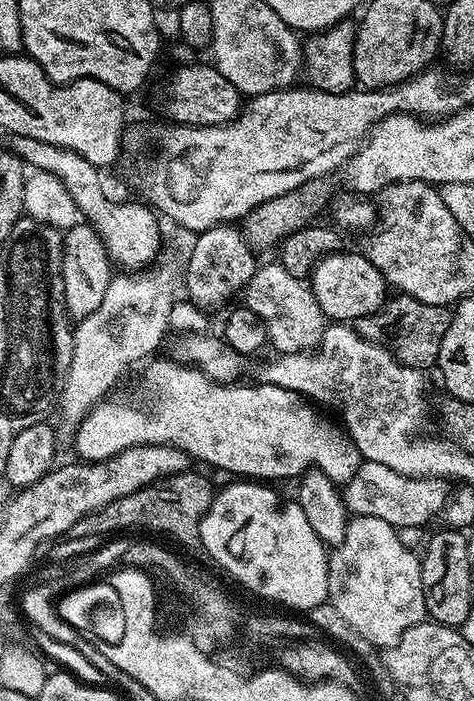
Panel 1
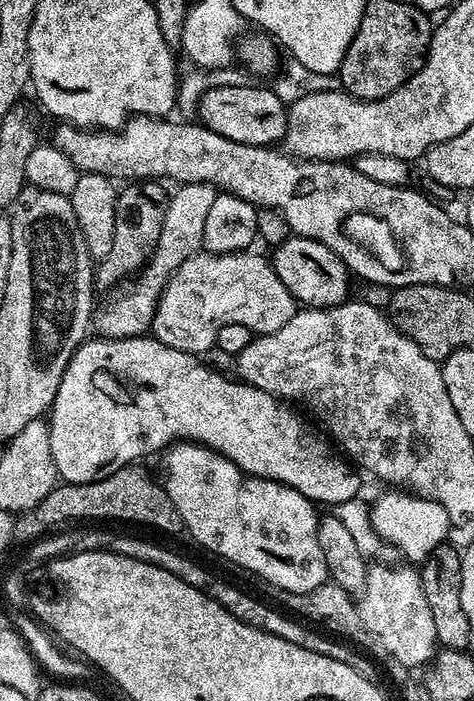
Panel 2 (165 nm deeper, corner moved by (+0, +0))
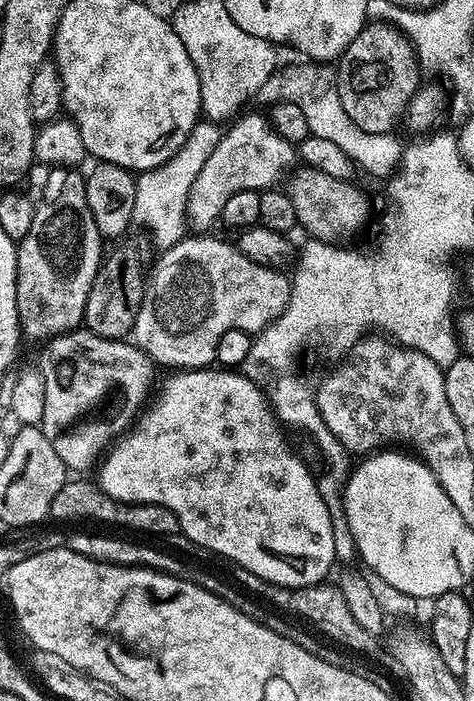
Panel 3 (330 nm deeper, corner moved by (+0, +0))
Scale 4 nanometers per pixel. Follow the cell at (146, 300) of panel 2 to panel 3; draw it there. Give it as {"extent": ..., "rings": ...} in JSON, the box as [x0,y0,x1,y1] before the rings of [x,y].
{"extent":[187,112,298,227],"rings":[[[258,112],[241,113],[223,131],[220,140],[190,189],[187,204],[191,227],[210,226],[223,215],[227,199],[242,190],[267,191],[282,180],[298,162],[295,145],[282,138],[275,125]]]}

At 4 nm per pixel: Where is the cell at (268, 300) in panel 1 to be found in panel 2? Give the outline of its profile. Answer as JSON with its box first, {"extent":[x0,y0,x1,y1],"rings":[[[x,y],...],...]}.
{"extent":[151,251,298,354],"rings":[[[201,251],[182,262],[165,284],[157,302],[153,316],[151,335],[166,346],[174,346],[174,350],[204,354],[216,342],[218,330],[227,324],[246,326],[254,334],[278,331],[298,311],[298,302],[282,286],[282,278],[274,274],[269,257],[255,256],[255,251],[231,252],[225,256],[214,256],[210,252]]]}

